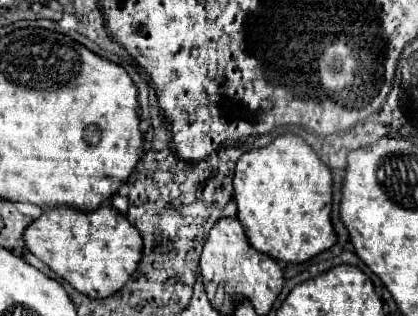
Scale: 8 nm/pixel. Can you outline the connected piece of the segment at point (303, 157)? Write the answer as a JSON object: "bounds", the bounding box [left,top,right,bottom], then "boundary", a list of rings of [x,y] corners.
{"bounds":[233,133,337,263],"boundary":[[[285,133],[271,145],[241,155],[233,185],[237,217],[257,251],[277,261],[303,263],[337,243],[331,223],[333,175],[305,139]]]}

